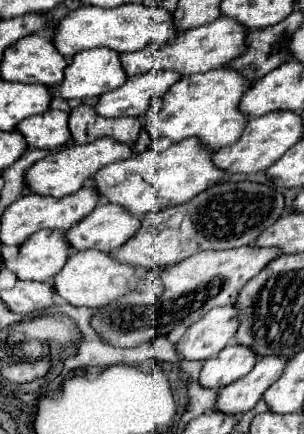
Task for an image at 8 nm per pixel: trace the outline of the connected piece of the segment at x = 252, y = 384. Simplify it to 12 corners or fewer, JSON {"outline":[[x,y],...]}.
{"outline":[[266,356],[236,384],[220,388],[214,408],[244,414],[278,380],[286,360]]}

